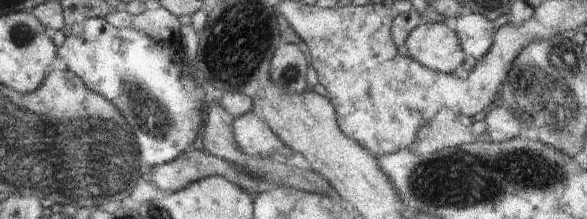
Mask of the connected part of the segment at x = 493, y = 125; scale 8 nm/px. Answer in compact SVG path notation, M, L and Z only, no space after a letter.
M495 105L481 117L493 142L504 142L519 137L523 132L517 116L503 105Z

